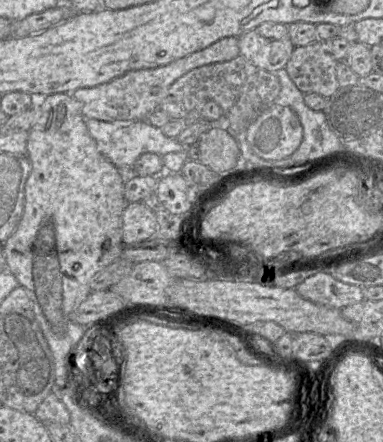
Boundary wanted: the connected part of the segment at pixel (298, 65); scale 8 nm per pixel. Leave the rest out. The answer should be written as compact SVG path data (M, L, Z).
M318 40L307 46L295 47L285 70L302 93L317 93L329 98L339 88L336 62Z

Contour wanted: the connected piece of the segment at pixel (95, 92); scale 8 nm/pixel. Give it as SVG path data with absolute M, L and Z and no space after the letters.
M224 37L202 50L174 60L169 64L156 68L131 70L107 83L95 87L79 88L72 93L72 96L82 103L82 112L85 118L107 122L144 120L148 113L159 107L165 97L165 91L178 78L192 69L230 61L238 55L240 55L238 37Z

